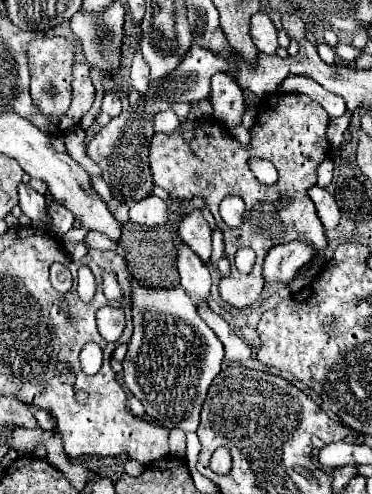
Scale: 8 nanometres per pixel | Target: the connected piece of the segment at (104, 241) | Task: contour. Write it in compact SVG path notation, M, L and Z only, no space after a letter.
M90 231L88 235L86 235L86 245L90 247L90 249L102 249L102 251L116 251L118 249L118 243L116 241L112 241L112 239L108 239L106 235L102 235L102 233L96 233L96 231Z

